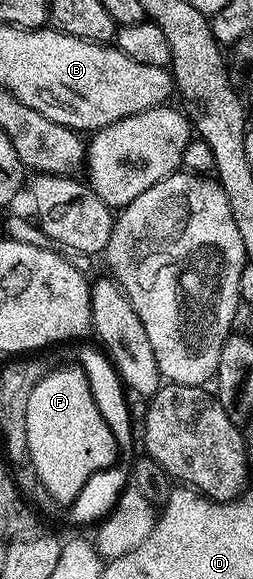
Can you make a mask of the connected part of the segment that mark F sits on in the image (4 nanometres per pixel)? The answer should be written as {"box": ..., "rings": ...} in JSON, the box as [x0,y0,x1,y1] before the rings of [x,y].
{"box":[26,366,118,506],"rings":[[[79,366],[53,367],[37,382],[27,405],[26,442],[31,469],[61,506],[70,505],[94,474],[118,459],[114,434],[95,406],[86,374]]]}

